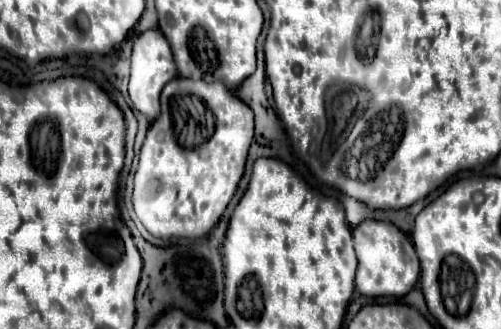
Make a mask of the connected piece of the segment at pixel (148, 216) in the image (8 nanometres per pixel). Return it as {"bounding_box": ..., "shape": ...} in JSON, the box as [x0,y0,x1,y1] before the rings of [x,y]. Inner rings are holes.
{"bounding_box":[133,77,253,239],"shape":[[[185,77],[171,79],[163,87],[161,113],[147,131],[133,179],[133,209],[145,229],[163,239],[197,239],[207,235],[235,195],[252,140],[253,111],[231,93],[223,81],[205,83]],[[183,101],[203,101],[203,105],[213,103],[211,133],[207,133],[207,137],[195,137],[195,125],[183,117],[183,113],[187,113]]]}

